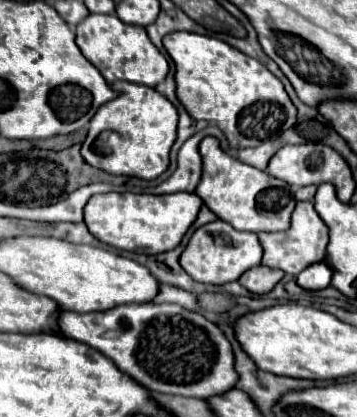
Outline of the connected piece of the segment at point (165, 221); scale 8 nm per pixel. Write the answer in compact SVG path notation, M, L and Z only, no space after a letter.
M106 193L96 195L84 209L84 221L94 237L102 243L134 253L156 255L180 245L182 237L196 221L202 199L196 193L172 195L138 195L138 193Z

